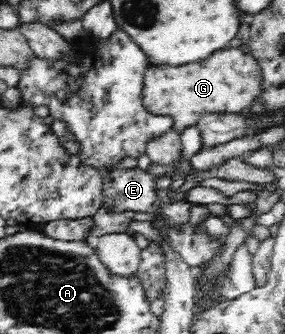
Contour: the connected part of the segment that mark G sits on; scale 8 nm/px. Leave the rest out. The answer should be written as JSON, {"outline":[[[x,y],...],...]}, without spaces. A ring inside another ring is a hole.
{"outline":[[[239,49],[217,51],[205,61],[186,65],[151,65],[144,75],[144,87],[141,93],[142,103],[149,113],[161,114],[173,118],[174,128],[182,133],[186,128],[197,125],[205,113],[243,113],[260,97],[262,93],[261,71],[257,61],[245,55]]]}

